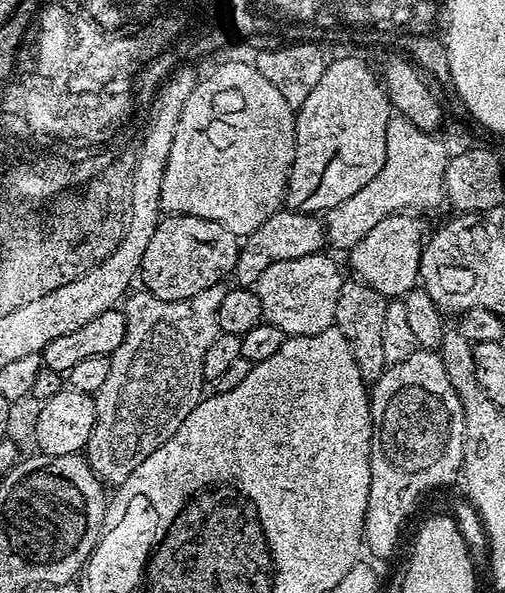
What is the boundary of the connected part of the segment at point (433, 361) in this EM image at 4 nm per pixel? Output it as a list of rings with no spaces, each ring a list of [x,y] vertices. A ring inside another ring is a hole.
[[[416,349],[400,363],[392,363],[369,391],[371,401],[371,456],[369,495],[363,517],[363,541],[379,559],[387,559],[399,543],[403,522],[426,491],[443,487],[460,478],[463,464],[463,410],[453,385],[445,377],[445,365],[438,350]],[[427,403],[440,403],[455,415],[427,415]]]

